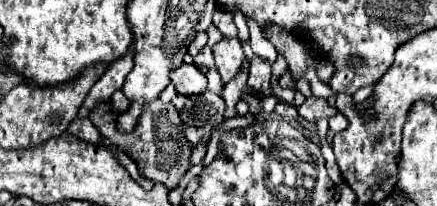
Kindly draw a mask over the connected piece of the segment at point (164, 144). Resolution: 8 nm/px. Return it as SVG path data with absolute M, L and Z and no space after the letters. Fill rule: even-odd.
M156 98L156 102L148 102L148 106L144 106L144 114L140 114L140 122L136 122L136 130L132 130L132 134L120 134L114 128L114 112L112 112L110 104L96 106L96 110L92 110L92 114L90 114L90 120L98 128L100 134L110 138L110 142L118 144L122 150L126 150L136 160L144 178L162 182L168 190L176 188L178 180L190 168L192 148L182 136L184 126L182 126L180 114L172 104L166 104L160 98Z

